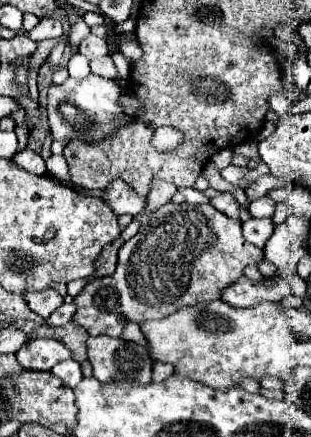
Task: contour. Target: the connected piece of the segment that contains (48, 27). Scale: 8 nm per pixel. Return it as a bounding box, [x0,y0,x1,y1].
[28,17,62,41]

